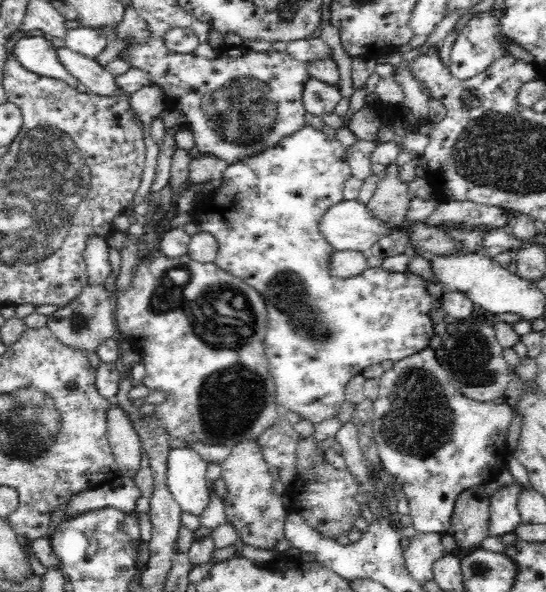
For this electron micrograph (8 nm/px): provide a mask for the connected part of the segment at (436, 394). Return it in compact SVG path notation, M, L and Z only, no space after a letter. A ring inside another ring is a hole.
M430 347L395 362L379 378L378 398L373 400L373 441L384 471L400 483L408 500L413 527L418 532L446 534L455 502L472 486L482 486L499 478L507 468L511 452L507 445L510 424L515 420L508 403L480 402L464 396L453 384L446 369L438 363Z

